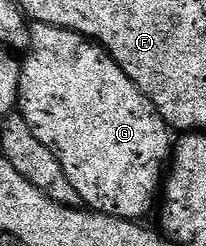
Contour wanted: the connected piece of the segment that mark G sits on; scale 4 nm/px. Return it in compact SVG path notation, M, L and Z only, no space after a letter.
M35 24L30 31L30 48L25 52L21 66L22 78L18 88L18 99L22 118L32 127L32 135L36 135L36 139L40 139L40 143L44 143L44 147L51 149L56 155L56 159L60 159L60 167L64 167L64 175L68 175L68 183L72 183L72 187L76 187L79 202L96 213L107 213L129 221L141 222L153 209L155 212L156 202L159 200L160 190L164 184L164 170L172 156L172 137L170 141L172 130L163 117L158 114L153 103L138 90L136 83L132 83L132 79L128 79L128 75L124 75L124 71L120 71L120 67L110 58L109 53L95 41L91 41L88 37L82 37L78 33L61 29L55 25Z

